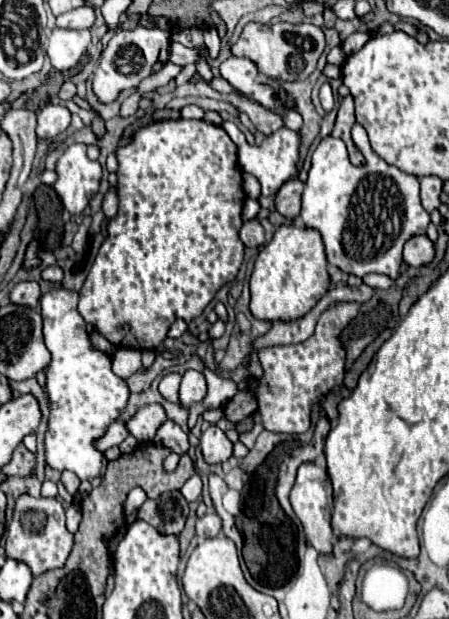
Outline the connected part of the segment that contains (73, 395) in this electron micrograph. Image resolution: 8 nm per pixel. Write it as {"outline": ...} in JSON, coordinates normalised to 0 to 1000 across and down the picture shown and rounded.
{"outline":[[[118,465],[91,478],[91,511],[100,559],[114,569],[100,620],[114,646],[109,691],[100,701],[100,746],[118,759],[158,759],[180,775],[207,775],[220,769],[229,743],[229,733],[207,724],[207,711],[220,708],[278,659],[287,627],[274,611],[252,604],[247,575],[203,562],[189,517],[171,504],[171,472]]]}

